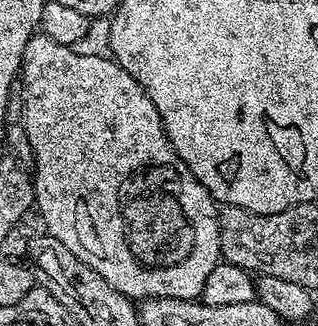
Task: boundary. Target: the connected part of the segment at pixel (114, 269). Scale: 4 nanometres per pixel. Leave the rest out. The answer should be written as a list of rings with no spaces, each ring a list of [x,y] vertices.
[[[36,32],[25,44],[25,56],[23,57],[23,68],[21,71],[21,87],[24,96],[24,116],[23,127],[25,135],[28,137],[31,145],[31,157],[33,159],[33,177],[35,179],[35,205],[34,209],[39,210],[43,217],[46,233],[52,234],[77,260],[89,264],[93,272],[97,272],[109,285],[117,288],[126,298],[132,300],[142,300],[145,298],[190,298],[198,299],[205,288],[205,280],[209,280],[209,272],[221,261],[219,253],[219,212],[217,205],[211,193],[203,187],[189,172],[185,160],[177,156],[173,144],[163,127],[161,116],[157,108],[153,108],[153,100],[117,64],[114,58],[102,59],[98,56],[83,56],[75,52],[73,46],[59,44],[56,40],[51,40],[41,32]]]

